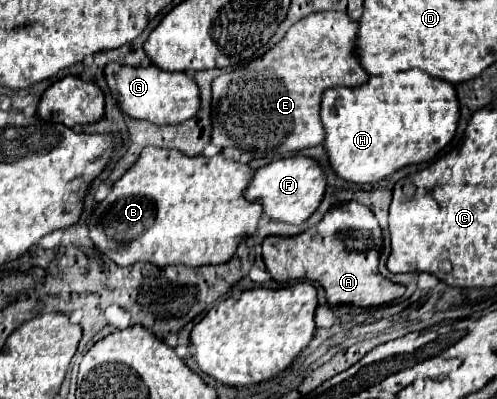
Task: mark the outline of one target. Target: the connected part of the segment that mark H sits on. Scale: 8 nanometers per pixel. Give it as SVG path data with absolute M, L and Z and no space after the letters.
M407 69L391 75L373 75L367 79L367 83L357 87L327 89L321 99L321 121L325 129L323 147L327 151L331 169L345 181L365 185L377 183L405 165L431 161L441 149L445 149L457 129L459 103L451 83L417 69Z

